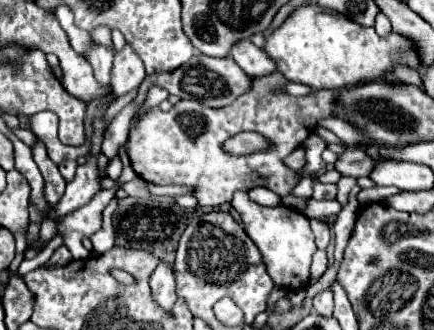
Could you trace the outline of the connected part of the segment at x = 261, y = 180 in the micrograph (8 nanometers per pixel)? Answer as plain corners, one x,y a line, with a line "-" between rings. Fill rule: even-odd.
269,74
265,78
253,78
253,90
249,94
243,94
237,98
233,104
223,106
223,108
207,108
201,106
197,100
181,100
175,104
169,112
163,112
159,106
147,110
145,114
137,114
137,124
131,128
127,142
125,142
125,152
131,160
133,170
137,176
151,184
189,184
195,186
197,192
195,196
199,198
199,206
221,206
225,202
231,202
233,194
237,190
249,192
251,188
263,186
269,188
271,192
279,196
287,196
293,192
293,188
299,184
301,174
285,166
285,158
301,146
301,142
313,132
317,120
333,116
333,98
337,96
337,90
321,90
303,98
295,98
283,92
277,92
287,80
283,74
-
243,130
255,130
257,134
265,136
269,140
269,150
265,152
253,152
247,156
231,156
223,150
223,142

